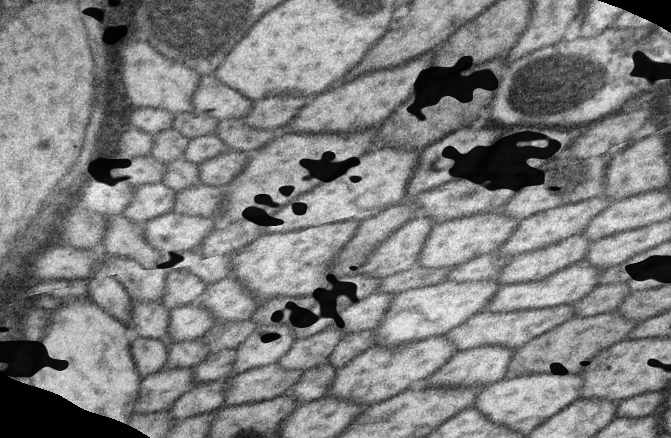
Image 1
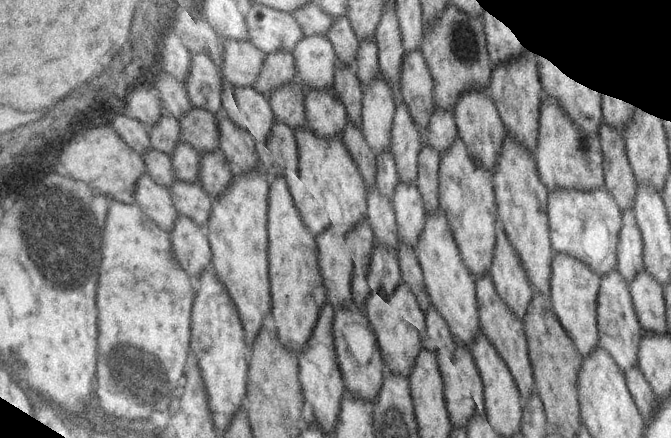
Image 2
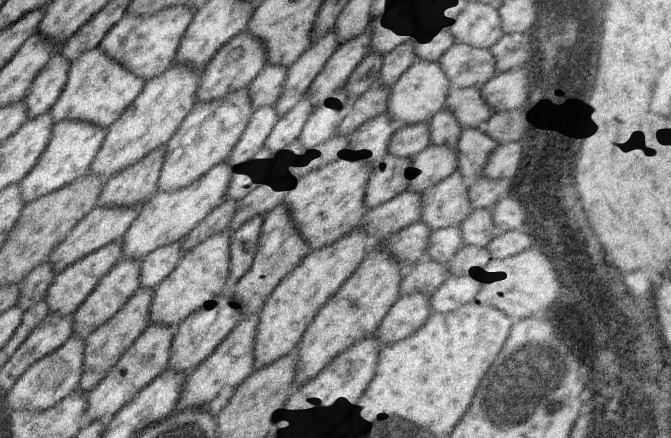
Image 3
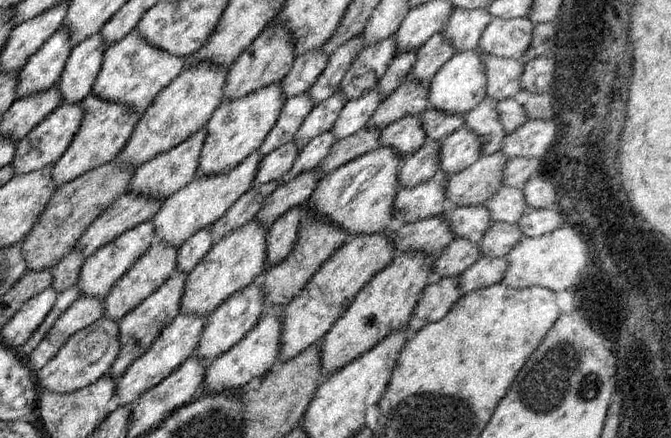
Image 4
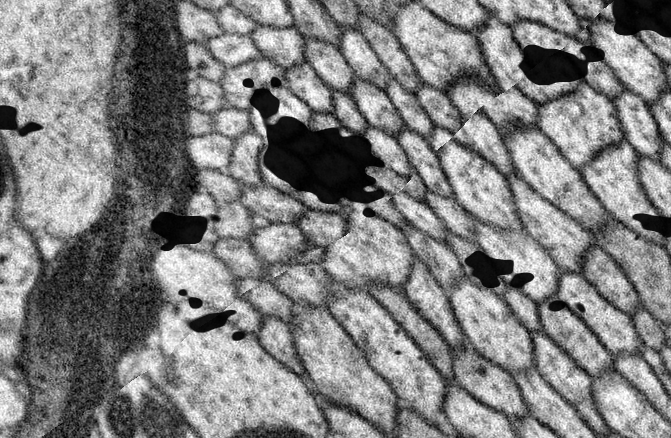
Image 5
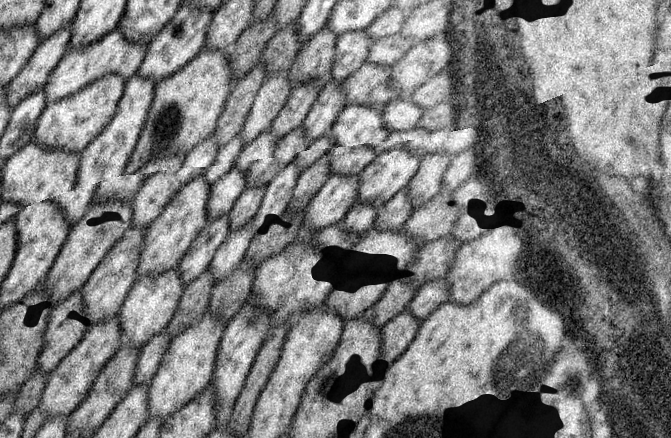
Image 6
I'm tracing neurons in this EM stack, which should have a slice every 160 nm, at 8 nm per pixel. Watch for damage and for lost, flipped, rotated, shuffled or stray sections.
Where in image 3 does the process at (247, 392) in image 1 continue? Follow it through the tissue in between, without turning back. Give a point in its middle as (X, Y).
(300, 77)

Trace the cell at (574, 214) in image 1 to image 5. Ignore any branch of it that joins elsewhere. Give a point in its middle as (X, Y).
(574, 385)

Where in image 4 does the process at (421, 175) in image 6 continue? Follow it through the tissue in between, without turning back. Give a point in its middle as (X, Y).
(482, 120)

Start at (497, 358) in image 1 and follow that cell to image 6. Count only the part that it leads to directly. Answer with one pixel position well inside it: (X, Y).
(103, 296)

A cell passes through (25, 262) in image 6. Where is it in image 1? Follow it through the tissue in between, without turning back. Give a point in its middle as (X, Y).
(522, 403)

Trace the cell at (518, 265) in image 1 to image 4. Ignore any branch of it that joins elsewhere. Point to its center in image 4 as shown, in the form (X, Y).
(144, 279)

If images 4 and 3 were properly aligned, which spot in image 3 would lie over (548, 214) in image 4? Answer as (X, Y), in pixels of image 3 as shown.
(503, 237)

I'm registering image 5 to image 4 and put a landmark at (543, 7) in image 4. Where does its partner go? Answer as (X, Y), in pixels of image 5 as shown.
(186, 22)

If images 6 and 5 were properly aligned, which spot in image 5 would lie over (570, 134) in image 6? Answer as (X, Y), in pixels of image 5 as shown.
(113, 163)

